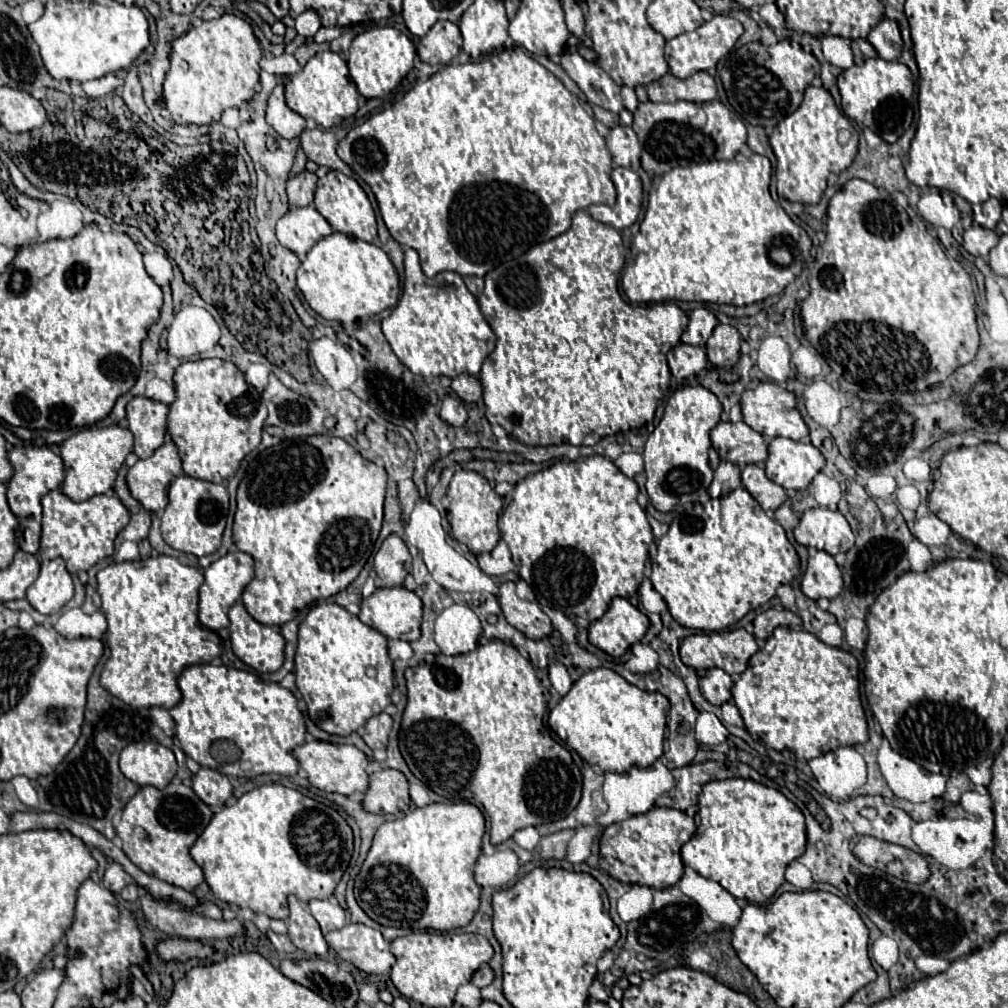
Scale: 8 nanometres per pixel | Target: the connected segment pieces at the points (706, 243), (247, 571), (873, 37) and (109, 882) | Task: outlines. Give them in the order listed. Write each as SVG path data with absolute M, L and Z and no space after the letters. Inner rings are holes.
M738 153L730 161L708 161L690 167L676 167L664 175L656 175L648 193L646 215L640 223L639 233L632 241L630 257L622 273L622 289L626 297L632 303L700 301L744 307L780 293L802 273L802 265L810 253L812 241L808 233L798 227L778 203L774 203L768 191L771 177L770 161L756 153ZM776 235L790 235L796 241L800 259L796 259L790 267L780 267L770 259L768 247Z
M234 551L224 555L222 559L214 561L206 571L204 571L204 585L200 587L200 609L198 609L198 621L210 629L210 631L218 631L222 627L228 627L228 609L240 599L244 587L250 583L250 579L254 577L254 561L248 553L242 551Z
M882 19L868 35L868 41L878 51L878 57L886 61L896 61L902 53L902 39L898 23L892 19Z
M110 863L104 877L102 877L102 885L106 889L110 889L112 893L120 893L128 883L134 883L132 877L118 863Z

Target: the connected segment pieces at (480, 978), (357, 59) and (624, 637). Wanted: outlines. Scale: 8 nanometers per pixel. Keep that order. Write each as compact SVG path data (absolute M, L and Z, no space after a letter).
M482 965L476 973L474 973L474 977L472 977L472 983L476 985L476 987L486 987L486 985L490 985L494 981L494 969L490 967L490 965Z
M372 27L354 37L348 49L348 69L362 97L386 97L400 85L402 77L413 68L415 57L414 43L402 31L394 27Z
M614 597L608 611L590 623L588 641L612 657L622 657L630 645L644 637L648 625L648 617L628 599Z

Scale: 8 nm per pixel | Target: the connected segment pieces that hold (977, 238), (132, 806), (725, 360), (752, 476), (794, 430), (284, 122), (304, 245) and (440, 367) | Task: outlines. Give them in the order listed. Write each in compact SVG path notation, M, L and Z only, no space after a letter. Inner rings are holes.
M972 225L970 229L964 231L964 243L962 247L974 255L974 257L982 257L982 259L988 259L988 251L998 243L998 233L996 231L990 231L990 229L984 229L984 227L978 227L978 225Z
M168 783L162 791L156 787L142 787L126 803L120 823L116 825L116 835L122 839L122 851L144 873L186 891L194 891L204 881L204 875L190 857L190 845L198 839L210 819L210 807L198 799L192 787L182 783Z
M716 325L712 337L706 343L708 361L716 367L732 367L740 357L742 337L732 325Z
M748 465L742 469L742 485L760 503L764 511L776 511L786 501L786 489L770 481L762 467Z
M764 381L752 389L746 389L742 393L740 405L742 405L744 423L750 425L760 435L768 435L772 439L774 437L786 437L786 439L794 439L794 441L800 441L802 437L808 435L808 427L802 421L800 411L796 409L796 397L772 381Z
M278 85L270 99L268 99L268 109L266 109L266 121L278 131L278 135L282 135L284 139L296 139L298 135L302 135L302 131L306 129L306 119L300 117L298 113L294 113L286 101L284 101L284 87Z
M312 205L290 207L288 213L276 223L278 241L298 257L304 257L318 239L330 233L332 227Z
M406 249L404 265L406 265L406 277L404 277L402 297L400 297L396 309L388 317L382 319L382 331L388 339L394 355L400 359L400 363L404 367L408 367L414 375L420 375L424 379L442 377L442 375L454 379L462 373L478 375L482 361L494 351L496 335L490 329L490 325L486 323L484 315L480 313L476 297L466 289L466 285L458 273L446 271L446 273L438 273L432 279L426 277L422 273L418 253L414 249Z

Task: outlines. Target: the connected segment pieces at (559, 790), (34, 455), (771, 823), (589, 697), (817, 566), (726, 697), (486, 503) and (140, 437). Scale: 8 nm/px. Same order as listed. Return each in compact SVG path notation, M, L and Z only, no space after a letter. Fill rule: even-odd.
M492 641L486 645L480 645L476 651L468 653L468 655L458 655L458 657L446 657L446 655L436 655L432 665L418 665L418 667L410 667L404 673L406 677L406 685L408 685L408 705L404 709L402 715L402 729L398 735L398 743L400 743L400 753L404 757L404 761L408 763L410 771L414 773L416 779L420 779L426 787L430 787L436 795L450 799L450 801L476 801L480 803L486 813L490 815L490 837L492 837L492 845L500 845L504 841L508 841L518 829L522 827L538 827L544 823L552 823L552 821L560 821L566 815L570 815L570 811L574 811L574 807L580 801L582 795L582 775L580 769L574 765L572 755L566 747L562 747L558 741L554 741L552 737L546 737L544 731L544 713L546 713L546 701L550 697L550 693L540 685L540 679L536 677L534 667L530 665L528 659L524 659L516 647L502 643L502 641Z
M40 447L28 451L10 451L8 459L14 467L14 477L8 481L8 505L12 513L16 517L40 517L42 515L40 499L48 491L58 489L64 481L64 465L60 455L56 455L48 447Z
M742 777L710 781L698 799L698 829L680 851L684 865L718 881L736 899L766 903L784 883L788 863L806 849L802 811L780 791Z
M592 669L584 673L578 681L574 681L568 695L564 695L562 701L550 711L548 725L568 747L572 747L590 765L598 765L602 771L626 771L626 767L634 765L650 767L650 763L654 763L662 755L668 711L670 703L664 695L640 691L638 687L626 683L626 679L612 669Z
M818 551L808 559L808 569L800 581L800 589L808 599L834 599L842 587L842 573L832 555Z
M708 669L706 675L700 679L700 689L702 695L712 703L712 705L722 705L730 701L730 689L732 689L732 679L726 671L722 669Z
M456 471L448 487L448 513L452 535L458 543L464 543L474 555L492 551L500 539L498 515L502 511L502 497L490 487L490 483L476 471Z
M134 397L126 405L126 413L128 429L134 435L134 453L146 459L164 443L168 407L148 397Z

